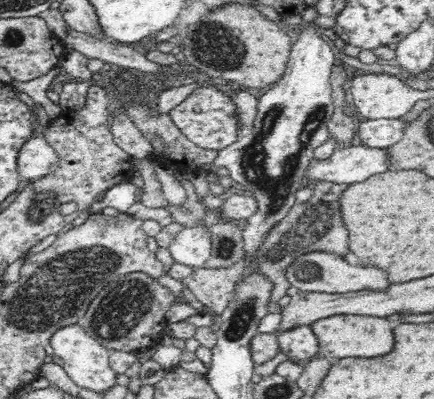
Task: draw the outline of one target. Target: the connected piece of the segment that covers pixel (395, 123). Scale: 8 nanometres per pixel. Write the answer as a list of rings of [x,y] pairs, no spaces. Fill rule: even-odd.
[[[373,119],[359,125],[356,142],[371,147],[391,148],[403,137],[408,123],[401,119]]]

